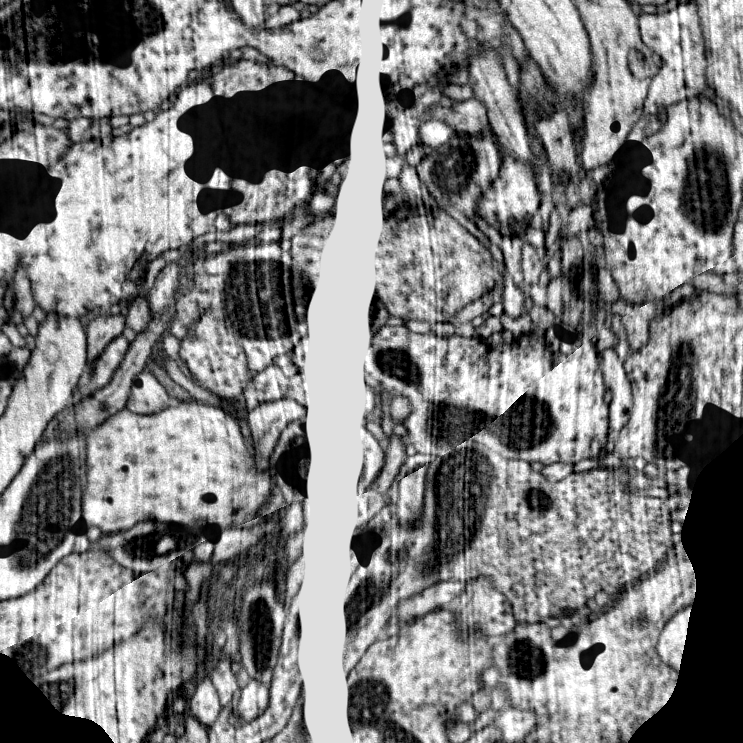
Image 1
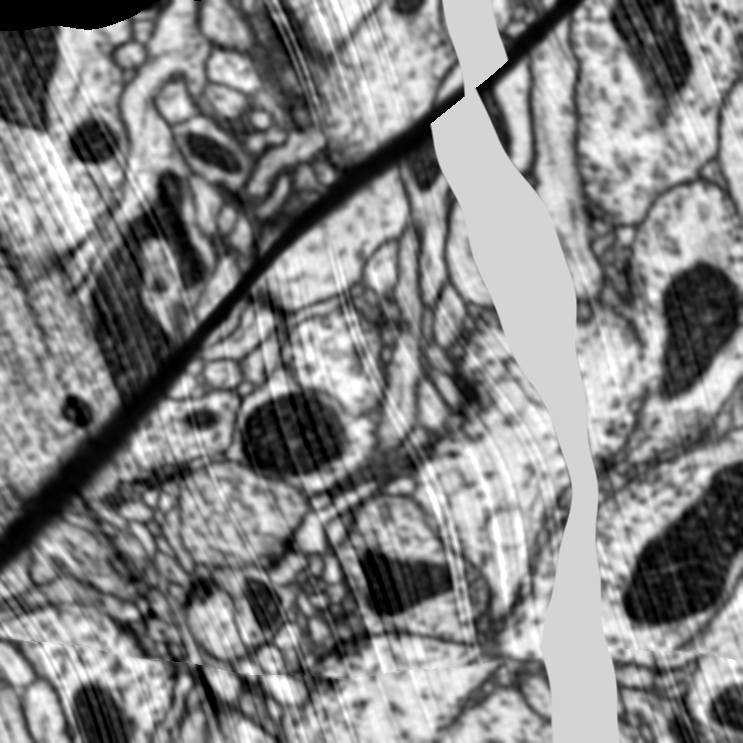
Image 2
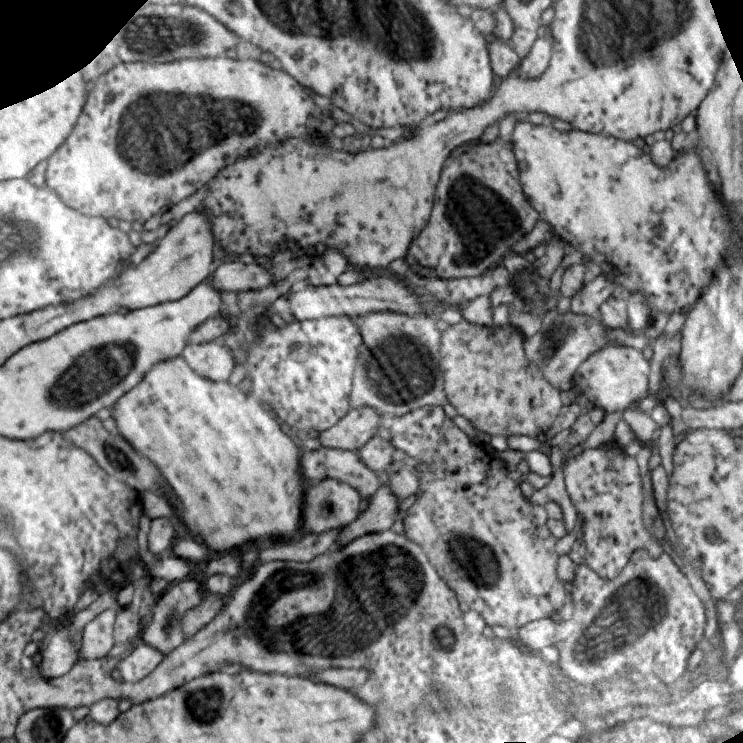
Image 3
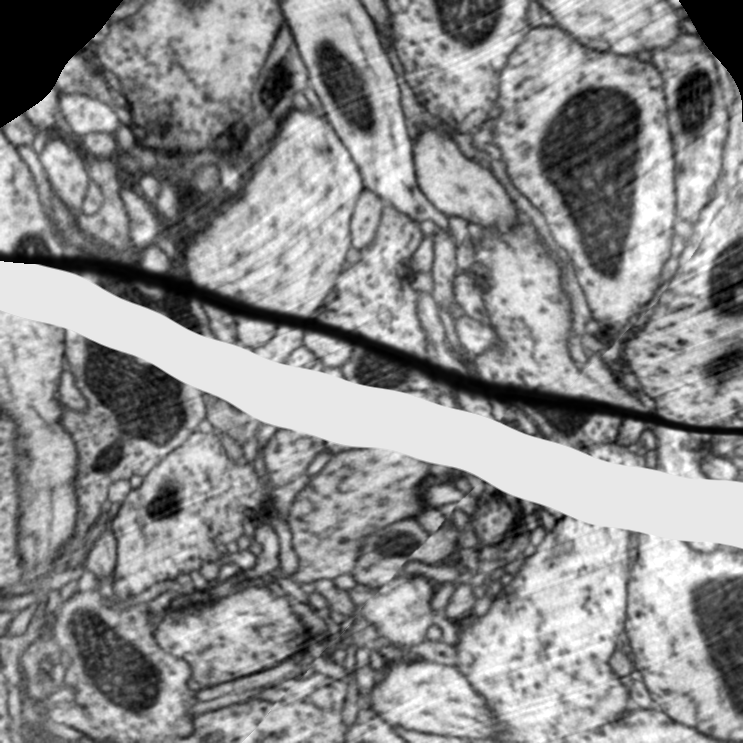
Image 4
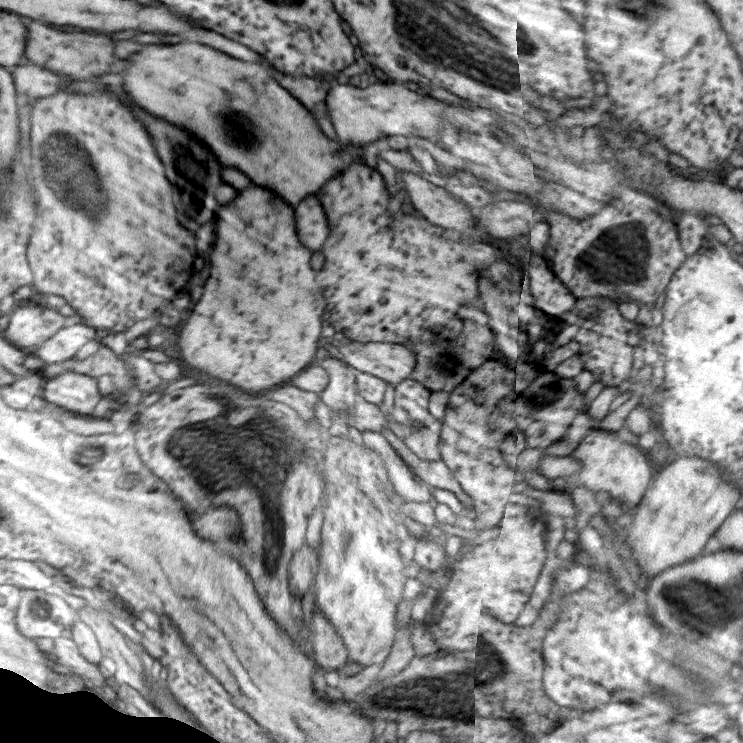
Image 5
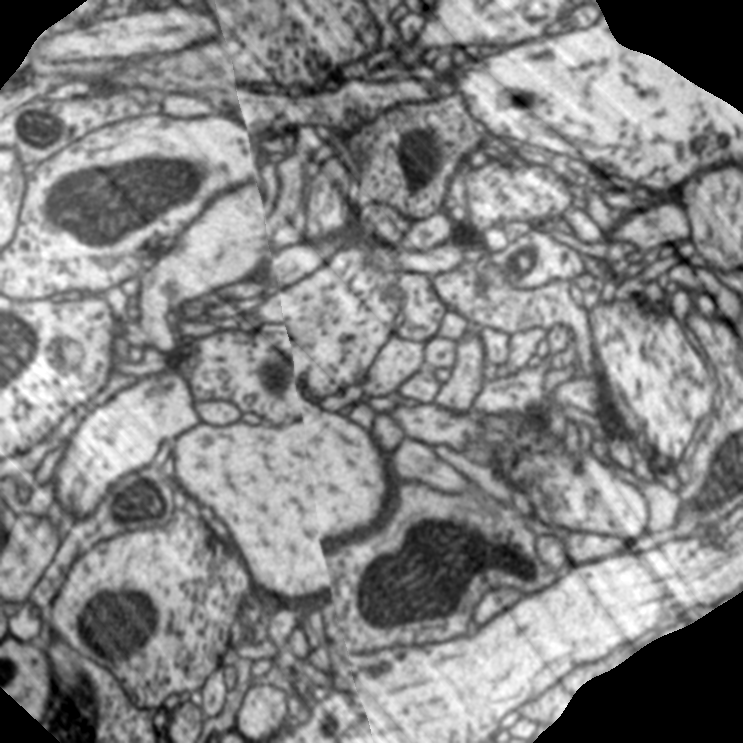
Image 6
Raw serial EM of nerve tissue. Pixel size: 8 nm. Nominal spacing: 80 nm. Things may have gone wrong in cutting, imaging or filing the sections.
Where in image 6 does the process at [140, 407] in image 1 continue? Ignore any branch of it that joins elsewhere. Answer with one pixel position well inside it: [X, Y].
[214, 411]

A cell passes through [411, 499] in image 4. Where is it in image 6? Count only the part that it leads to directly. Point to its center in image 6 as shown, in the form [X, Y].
[497, 304]

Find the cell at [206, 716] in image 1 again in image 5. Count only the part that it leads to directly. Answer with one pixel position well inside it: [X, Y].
[65, 344]

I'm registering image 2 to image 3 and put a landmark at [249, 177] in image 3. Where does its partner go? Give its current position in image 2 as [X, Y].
[611, 374]

